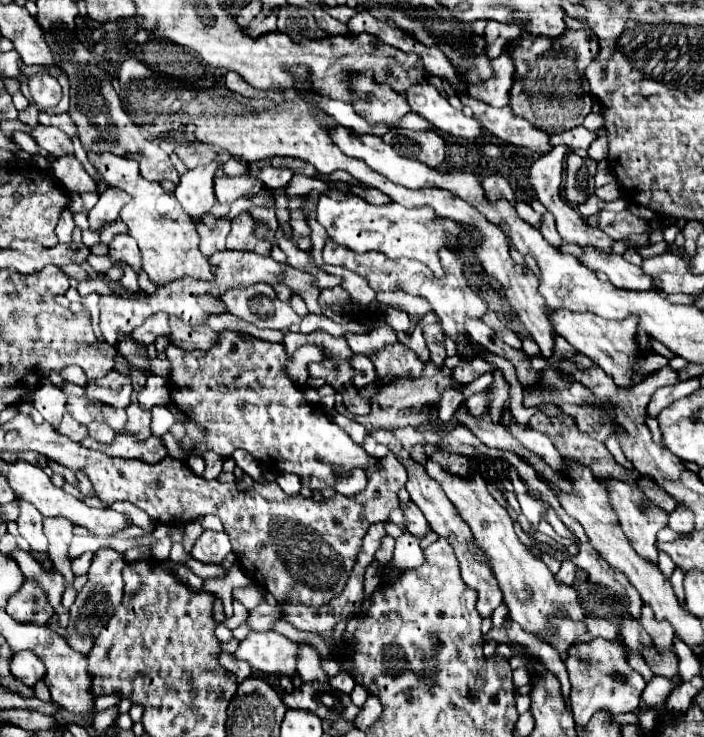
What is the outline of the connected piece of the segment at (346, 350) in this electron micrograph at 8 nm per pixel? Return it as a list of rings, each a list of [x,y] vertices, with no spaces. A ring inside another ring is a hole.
[[[316,330],[310,334],[302,334],[302,332],[290,332],[284,336],[284,348],[286,354],[294,354],[294,350],[298,350],[298,346],[304,344],[314,344],[324,348],[326,358],[314,366],[310,366],[310,376],[314,378],[324,378],[328,382],[338,382],[338,390],[346,392],[346,384],[352,382],[354,378],[354,368],[350,366],[350,360],[354,356],[354,352],[350,350],[348,342],[344,336],[334,338],[332,334],[324,332],[324,330]]]

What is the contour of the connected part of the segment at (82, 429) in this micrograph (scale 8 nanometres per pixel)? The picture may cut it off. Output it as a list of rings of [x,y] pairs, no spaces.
[[[68,412],[64,414],[64,418],[62,418],[60,426],[58,426],[58,432],[72,438],[74,442],[80,442],[80,440],[84,440],[88,436],[88,428],[84,424],[80,424],[78,420],[74,420],[72,414],[68,414]]]

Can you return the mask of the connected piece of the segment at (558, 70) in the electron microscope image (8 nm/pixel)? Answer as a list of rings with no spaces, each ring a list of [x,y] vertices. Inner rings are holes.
[[[566,30],[562,38],[538,38],[530,32],[522,32],[522,38],[510,44],[510,54],[516,66],[514,88],[510,92],[510,106],[514,114],[524,116],[532,126],[544,132],[562,132],[584,122],[592,106],[584,68],[598,54],[598,38],[592,34],[592,30]],[[584,40],[588,40],[588,44],[584,44]]]

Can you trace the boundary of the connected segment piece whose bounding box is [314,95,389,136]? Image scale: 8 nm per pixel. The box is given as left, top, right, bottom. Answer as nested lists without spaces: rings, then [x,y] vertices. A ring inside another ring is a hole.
[[[315,95],[314,99],[316,100],[318,109],[334,116],[338,124],[351,127],[358,133],[370,133],[383,136],[389,131],[389,128],[384,124],[371,125],[368,123],[364,118],[355,113],[351,104],[319,95]]]

